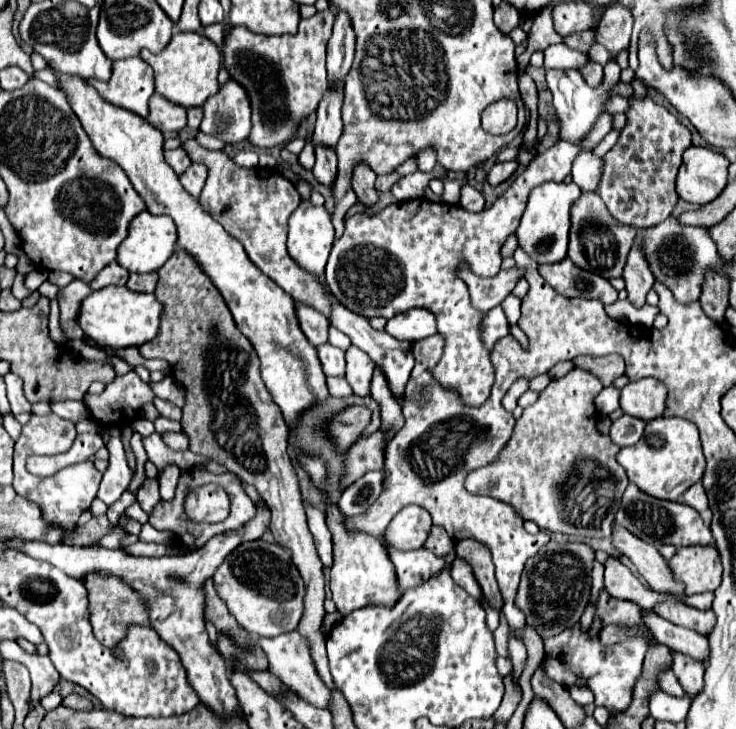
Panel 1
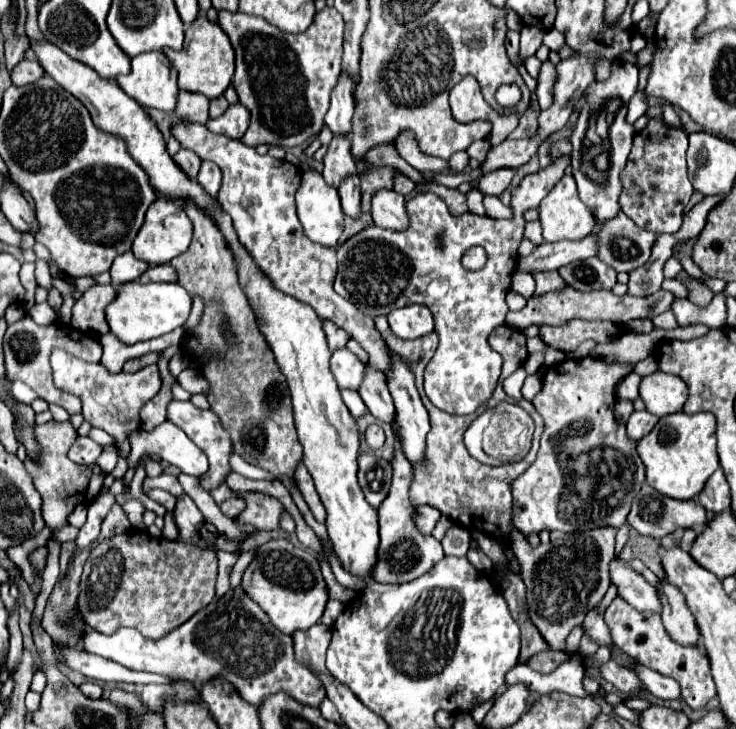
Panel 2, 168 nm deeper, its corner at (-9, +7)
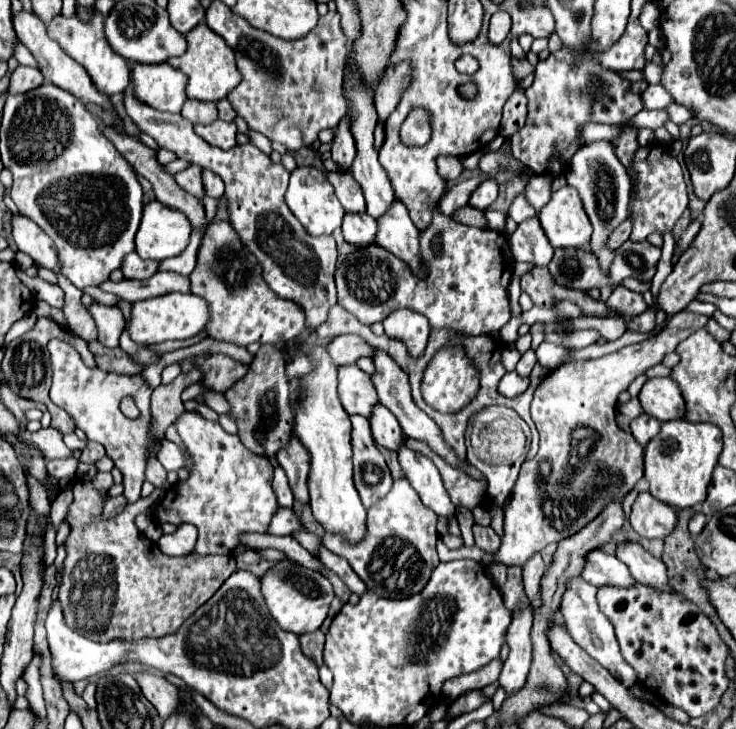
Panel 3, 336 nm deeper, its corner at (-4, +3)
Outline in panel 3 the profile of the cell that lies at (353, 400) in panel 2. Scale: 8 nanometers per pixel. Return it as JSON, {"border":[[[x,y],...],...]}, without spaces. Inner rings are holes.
{"border":[[[351,415],[353,423],[353,467],[355,467],[355,489],[361,495],[365,509],[383,499],[393,485],[389,467],[383,453],[375,445],[371,425],[359,415]]]}

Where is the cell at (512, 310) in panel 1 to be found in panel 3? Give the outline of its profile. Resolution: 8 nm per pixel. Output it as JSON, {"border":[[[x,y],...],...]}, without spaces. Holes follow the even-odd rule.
{"border":[[[511,281],[511,285],[509,285],[509,301],[511,301],[511,311],[513,311],[513,315],[519,315],[519,313],[521,313],[521,307],[519,307],[519,295],[521,295],[519,283]]]}

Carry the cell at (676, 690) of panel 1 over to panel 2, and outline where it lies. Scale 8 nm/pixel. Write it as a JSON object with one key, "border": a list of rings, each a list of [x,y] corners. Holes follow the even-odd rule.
{"border":[[[616,597],[612,601],[612,605],[606,609],[604,621],[610,627],[612,641],[620,649],[624,649],[628,655],[636,657],[642,665],[652,667],[654,671],[658,671],[666,677],[674,677],[680,683],[682,699],[692,709],[704,707],[716,695],[716,687],[714,687],[712,675],[708,671],[708,657],[704,655],[704,651],[700,647],[680,647],[676,641],[672,641],[666,635],[666,629],[662,625],[662,619],[658,613],[636,611],[632,605],[624,603],[624,599]]]}

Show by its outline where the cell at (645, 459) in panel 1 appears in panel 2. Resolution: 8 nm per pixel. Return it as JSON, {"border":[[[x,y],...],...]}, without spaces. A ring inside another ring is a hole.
{"border":[[[672,413],[662,417],[656,427],[638,441],[638,455],[646,467],[646,483],[676,499],[696,497],[706,479],[718,469],[716,455],[716,419],[712,413]]]}

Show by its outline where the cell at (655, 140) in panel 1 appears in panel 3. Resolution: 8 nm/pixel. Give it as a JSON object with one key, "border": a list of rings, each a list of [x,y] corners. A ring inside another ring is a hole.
{"border":[[[653,145],[641,147],[635,153],[633,167],[637,171],[637,191],[631,195],[631,221],[633,221],[633,241],[643,241],[649,233],[665,233],[671,231],[675,221],[687,209],[687,185],[683,179],[683,171],[677,159],[669,155],[669,149]]]}

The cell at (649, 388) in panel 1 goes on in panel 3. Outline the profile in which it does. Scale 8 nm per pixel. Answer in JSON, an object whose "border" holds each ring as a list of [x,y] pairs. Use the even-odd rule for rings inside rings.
{"border":[[[671,377],[649,379],[639,393],[639,401],[643,411],[661,423],[685,417],[685,401],[681,389]]]}

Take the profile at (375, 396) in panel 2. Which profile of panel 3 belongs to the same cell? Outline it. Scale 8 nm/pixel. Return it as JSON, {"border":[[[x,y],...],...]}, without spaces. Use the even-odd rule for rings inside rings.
{"border":[[[379,405],[379,407],[375,407],[375,415],[371,415],[369,421],[371,421],[373,439],[377,441],[377,445],[381,445],[389,451],[399,451],[405,437],[403,437],[403,431],[401,431],[395,415],[391,411],[387,411],[387,407]]]}

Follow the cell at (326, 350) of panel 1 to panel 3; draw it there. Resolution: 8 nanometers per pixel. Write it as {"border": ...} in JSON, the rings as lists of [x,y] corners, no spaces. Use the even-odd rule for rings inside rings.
{"border":[[[357,365],[339,367],[339,399],[349,415],[371,417],[373,407],[379,405],[379,395],[371,375]]]}

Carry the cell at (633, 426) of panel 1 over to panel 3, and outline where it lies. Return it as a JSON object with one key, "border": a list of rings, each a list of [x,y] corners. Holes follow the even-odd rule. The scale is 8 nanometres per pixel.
{"border":[[[643,413],[631,421],[631,433],[643,447],[659,433],[659,429],[661,429],[661,423],[647,413]]]}

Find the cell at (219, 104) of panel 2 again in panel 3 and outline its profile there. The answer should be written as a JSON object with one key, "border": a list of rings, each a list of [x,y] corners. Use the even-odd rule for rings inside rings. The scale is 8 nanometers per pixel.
{"border":[[[221,99],[221,101],[217,103],[217,109],[219,109],[219,117],[221,117],[223,121],[233,121],[233,119],[237,117],[235,109],[231,107],[231,103],[229,103],[227,99]]]}

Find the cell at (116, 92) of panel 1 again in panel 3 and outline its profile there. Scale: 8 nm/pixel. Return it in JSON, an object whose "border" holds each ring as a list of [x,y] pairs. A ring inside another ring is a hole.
{"border":[[[169,63],[163,65],[135,65],[135,95],[143,103],[155,107],[157,111],[181,113],[183,103],[187,101],[185,87],[187,75],[173,69]]]}

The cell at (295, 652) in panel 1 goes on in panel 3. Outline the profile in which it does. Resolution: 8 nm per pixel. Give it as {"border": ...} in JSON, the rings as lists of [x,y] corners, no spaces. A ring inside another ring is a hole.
{"border":[[[321,629],[301,635],[301,647],[307,657],[311,657],[317,665],[323,665],[323,645],[325,645],[325,635]]]}

